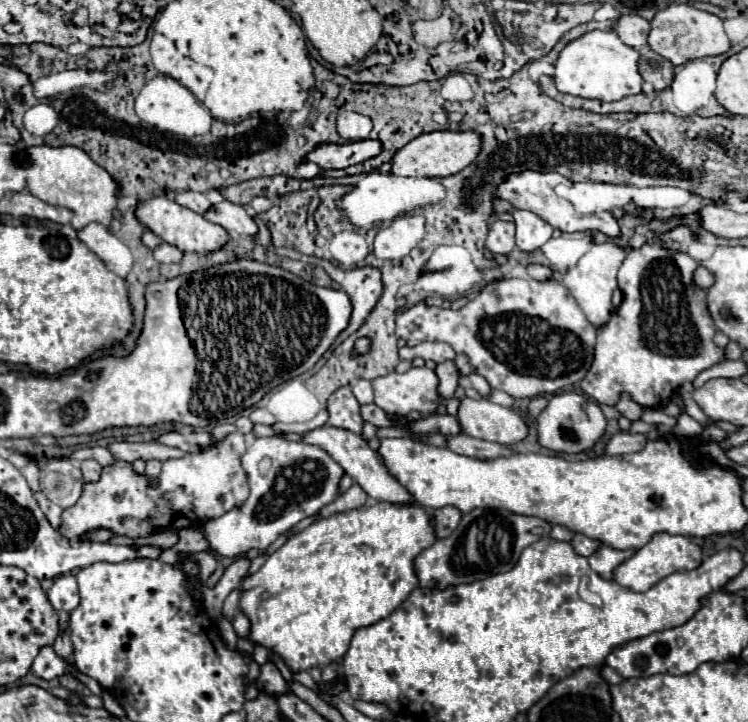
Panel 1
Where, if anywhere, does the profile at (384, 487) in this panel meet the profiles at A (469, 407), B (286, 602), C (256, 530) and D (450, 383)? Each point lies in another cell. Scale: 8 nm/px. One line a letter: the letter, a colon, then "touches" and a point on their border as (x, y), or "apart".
A: apart
B: touches (392, 503)
C: touches (328, 454)
D: apart

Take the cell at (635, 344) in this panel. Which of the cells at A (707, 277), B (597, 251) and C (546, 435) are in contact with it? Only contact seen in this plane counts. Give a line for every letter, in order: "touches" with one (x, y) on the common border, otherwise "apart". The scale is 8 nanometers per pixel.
A: touches (694, 282)
B: touches (619, 267)
C: touches (592, 399)

